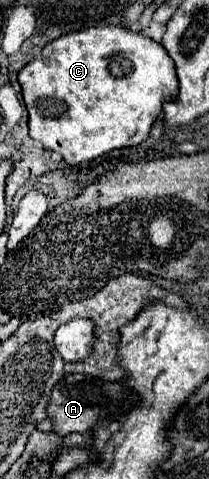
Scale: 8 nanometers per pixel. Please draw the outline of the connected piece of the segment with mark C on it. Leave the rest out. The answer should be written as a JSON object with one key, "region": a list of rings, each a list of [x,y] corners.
{"region":[[[117,25],[73,31],[47,43],[41,57],[19,71],[19,83],[29,111],[29,135],[45,149],[57,151],[67,165],[93,161],[113,149],[143,143],[161,113],[163,103],[177,97],[175,65],[171,57],[167,57],[163,45]]]}

